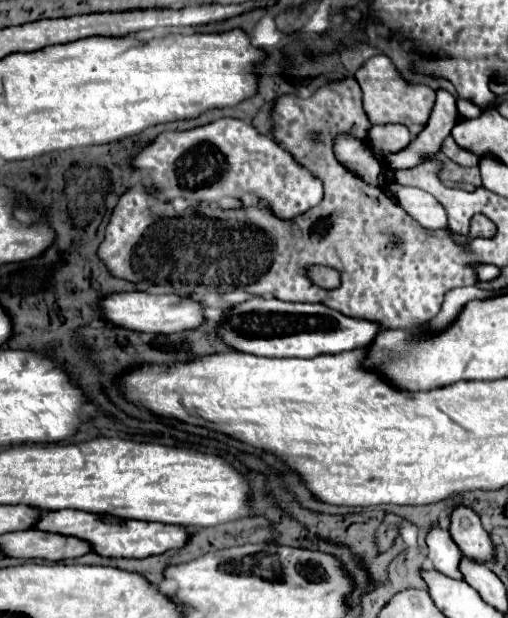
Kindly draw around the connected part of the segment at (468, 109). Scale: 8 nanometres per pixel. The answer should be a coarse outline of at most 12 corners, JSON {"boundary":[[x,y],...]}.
{"boundary":[[457,99],[457,111],[467,117],[479,117],[475,103]]}

